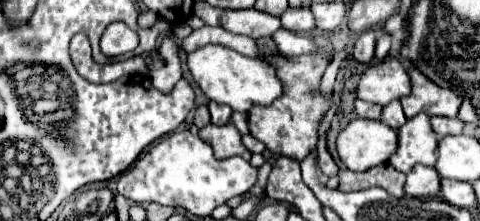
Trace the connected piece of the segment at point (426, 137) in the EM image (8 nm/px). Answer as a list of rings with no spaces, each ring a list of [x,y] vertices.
[[[418,114],[410,118],[398,130],[398,140],[398,150],[388,160],[398,172],[408,174],[416,164],[424,164],[430,168],[434,166],[438,156],[438,134],[434,134],[428,114]]]

